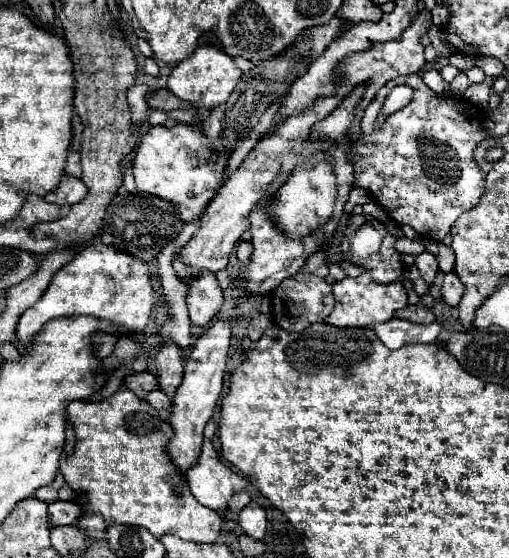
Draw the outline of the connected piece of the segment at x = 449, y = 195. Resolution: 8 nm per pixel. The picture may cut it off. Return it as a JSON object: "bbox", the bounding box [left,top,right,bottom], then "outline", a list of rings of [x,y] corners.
{"bbox":[354,82,488,242],"outline":[[[386,82],[386,86],[378,90],[374,102],[370,102],[364,112],[362,138],[354,144],[354,186],[360,186],[376,196],[376,202],[384,206],[398,224],[408,224],[418,234],[442,242],[450,234],[456,218],[472,210],[484,192],[484,174],[472,158],[476,144],[488,136],[488,130],[484,128],[484,114],[468,100],[436,94],[424,84],[422,88],[414,88],[414,98],[402,110],[390,114],[384,124],[376,128],[374,122],[392,88],[394,82]]]}

